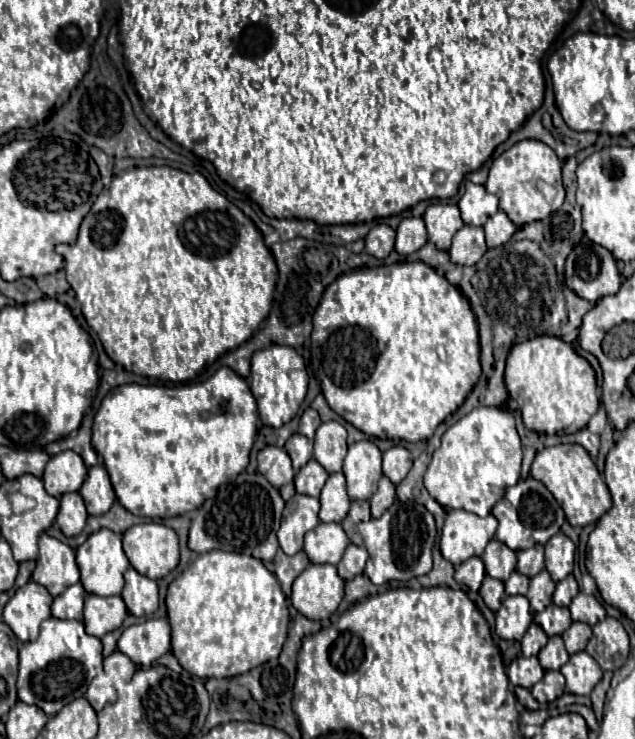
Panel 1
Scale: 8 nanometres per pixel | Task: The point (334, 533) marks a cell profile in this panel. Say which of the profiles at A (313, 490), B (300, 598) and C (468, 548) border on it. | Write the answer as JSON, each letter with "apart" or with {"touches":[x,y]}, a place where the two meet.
{"A":"apart","B":{"touches":[323,564]},"C":"apart"}

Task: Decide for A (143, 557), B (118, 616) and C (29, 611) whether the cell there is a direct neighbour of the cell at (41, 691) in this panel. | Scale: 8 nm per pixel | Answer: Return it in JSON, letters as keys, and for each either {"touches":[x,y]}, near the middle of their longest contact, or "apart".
{"A":"apart","B":{"touches":[88,632]},"C":{"touches":[38,632]}}

